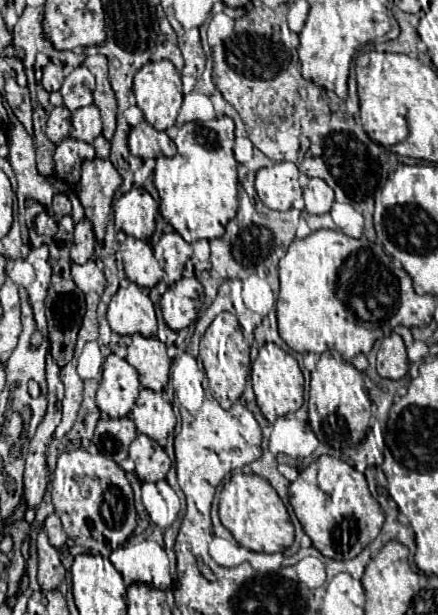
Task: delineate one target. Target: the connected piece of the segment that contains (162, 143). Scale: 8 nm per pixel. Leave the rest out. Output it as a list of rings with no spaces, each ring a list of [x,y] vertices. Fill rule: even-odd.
[[[141,121],[139,125],[131,127],[131,133],[129,133],[129,151],[135,157],[157,159],[161,155],[173,157],[177,153],[177,147],[167,137],[167,133],[161,133],[157,129],[153,129],[147,121]]]

